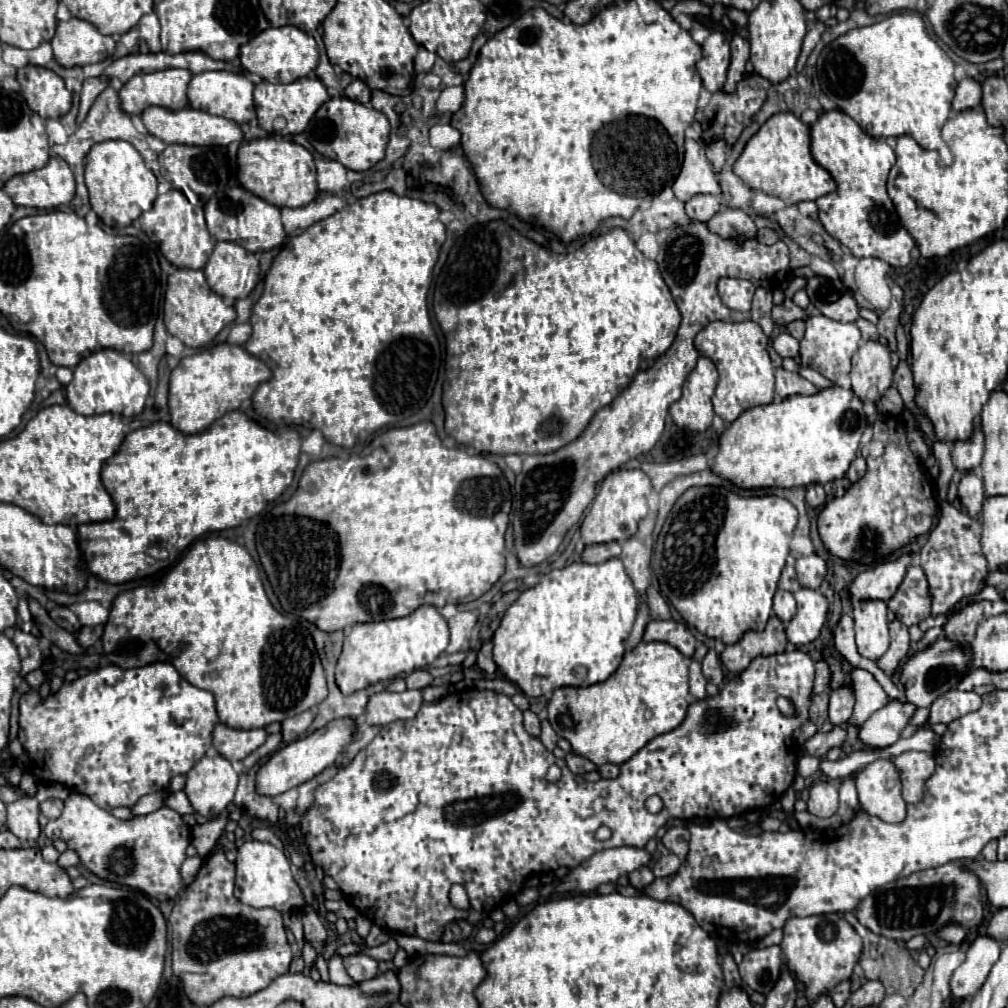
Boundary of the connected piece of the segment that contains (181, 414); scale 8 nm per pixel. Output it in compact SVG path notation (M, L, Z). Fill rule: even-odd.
M216 344L210 350L202 350L194 356L184 358L170 374L170 398L168 398L168 406L170 406L170 424L176 426L176 430L180 430L182 434L198 434L202 430L206 430L214 420L222 418L226 412L236 410L242 400L248 400L254 390L266 382L270 378L270 368L256 356L248 354L242 346L234 346L234 344Z

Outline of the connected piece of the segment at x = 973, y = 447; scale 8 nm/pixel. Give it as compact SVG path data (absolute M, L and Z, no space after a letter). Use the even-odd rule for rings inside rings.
M976 424L976 430L970 440L954 442L952 460L954 460L956 470L968 472L968 470L974 470L980 466L982 454L984 454L984 434L980 432L980 426Z

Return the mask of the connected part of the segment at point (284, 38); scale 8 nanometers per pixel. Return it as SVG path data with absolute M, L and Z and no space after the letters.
M296 26L266 28L240 48L240 62L246 72L258 74L272 84L288 84L308 76L318 66L318 46L310 34L298 30Z

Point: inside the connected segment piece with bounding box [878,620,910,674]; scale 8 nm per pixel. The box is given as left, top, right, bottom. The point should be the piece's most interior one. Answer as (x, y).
(898, 652)

